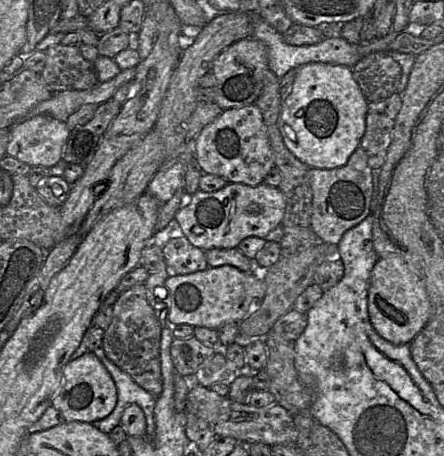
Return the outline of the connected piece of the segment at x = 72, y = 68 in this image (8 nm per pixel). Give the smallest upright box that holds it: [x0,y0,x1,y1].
[41,44,99,92]

